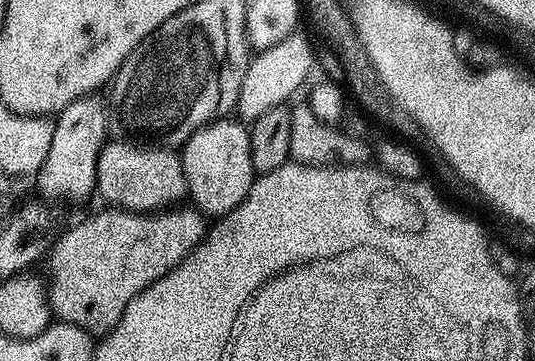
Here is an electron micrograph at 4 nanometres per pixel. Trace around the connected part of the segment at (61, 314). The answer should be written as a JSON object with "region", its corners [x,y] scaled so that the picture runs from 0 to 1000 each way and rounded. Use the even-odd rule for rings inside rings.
{"region":[[[357,568],[288,590],[193,582],[200,584],[135,629],[131,620],[84,709],[84,792],[97,875],[108,892],[159,911],[172,934],[196,931],[213,911],[234,845],[323,748],[391,640],[379,587]]]}

